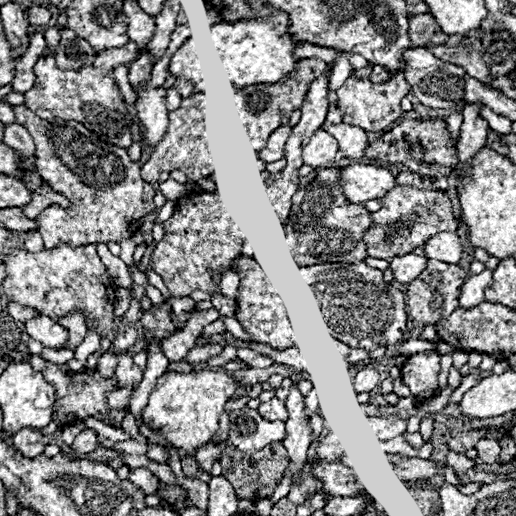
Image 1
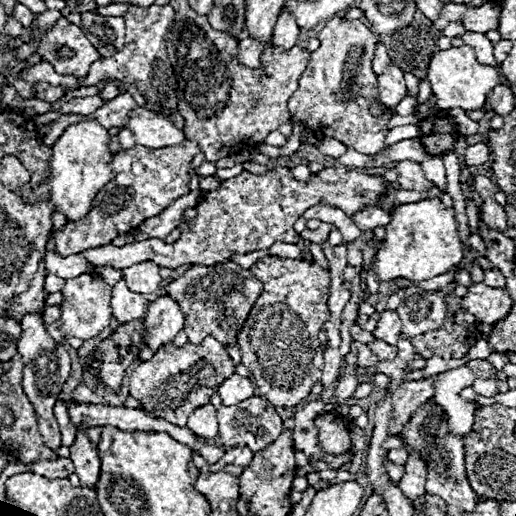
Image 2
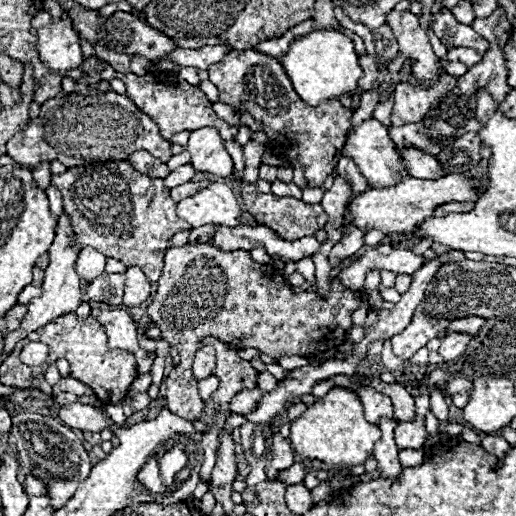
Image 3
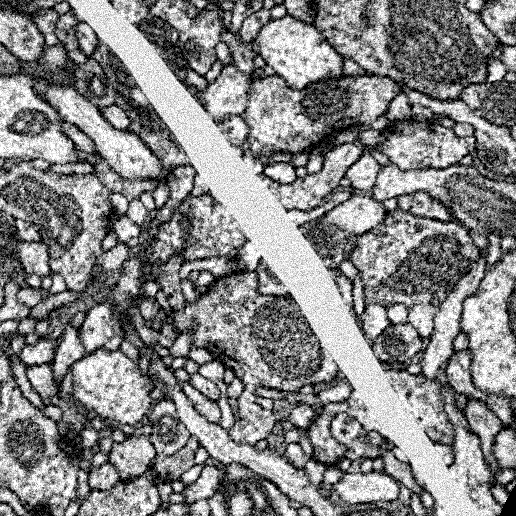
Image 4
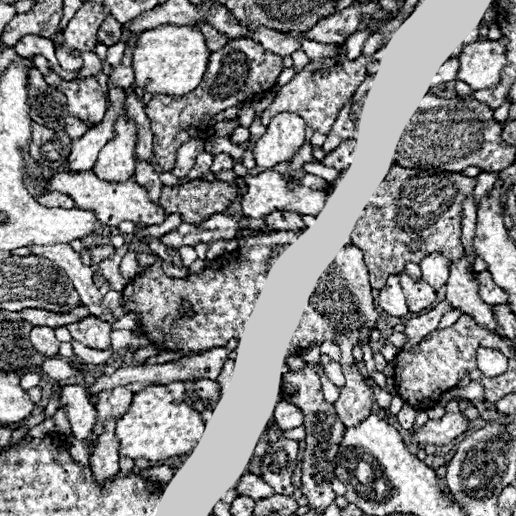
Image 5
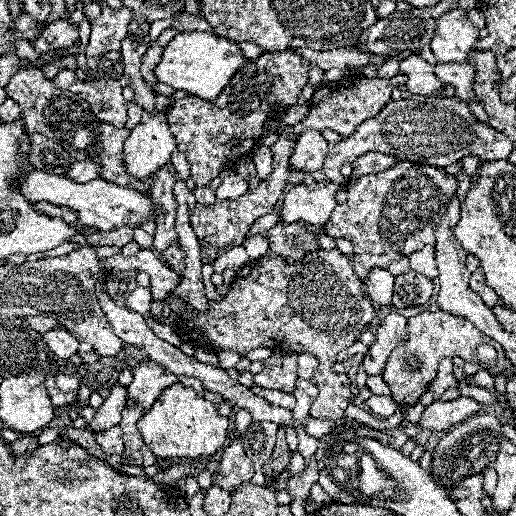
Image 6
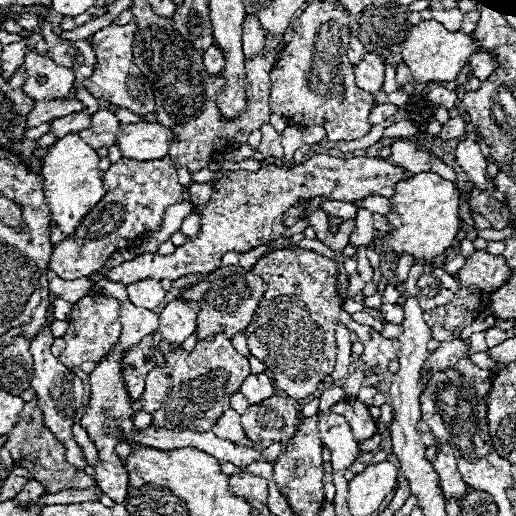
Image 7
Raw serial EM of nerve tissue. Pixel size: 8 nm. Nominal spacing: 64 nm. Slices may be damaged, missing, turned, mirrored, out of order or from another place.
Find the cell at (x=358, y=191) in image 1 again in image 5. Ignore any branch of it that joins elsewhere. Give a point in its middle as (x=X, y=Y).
(x=267, y=192)

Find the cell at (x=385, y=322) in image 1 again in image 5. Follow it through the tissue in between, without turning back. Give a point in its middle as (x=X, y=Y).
(x=329, y=295)

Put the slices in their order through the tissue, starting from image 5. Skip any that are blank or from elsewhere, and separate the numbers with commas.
5, 3, 6, 4, 7, 2, 1

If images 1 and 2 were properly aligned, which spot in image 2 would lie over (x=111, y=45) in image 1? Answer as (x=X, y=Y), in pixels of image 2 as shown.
(x=89, y=67)

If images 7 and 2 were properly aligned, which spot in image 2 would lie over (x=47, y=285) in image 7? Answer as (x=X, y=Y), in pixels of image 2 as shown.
(x=45, y=256)

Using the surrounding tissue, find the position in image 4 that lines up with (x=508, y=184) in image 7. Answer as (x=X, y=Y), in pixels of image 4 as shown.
(x=46, y=431)

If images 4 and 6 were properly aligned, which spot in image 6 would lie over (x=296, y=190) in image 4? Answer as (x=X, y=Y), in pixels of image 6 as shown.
(x=256, y=197)

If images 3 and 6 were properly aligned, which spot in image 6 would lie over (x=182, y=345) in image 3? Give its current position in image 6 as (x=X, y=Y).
(x=333, y=345)

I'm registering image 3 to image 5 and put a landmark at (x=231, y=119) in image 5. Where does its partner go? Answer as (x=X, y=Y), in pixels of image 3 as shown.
(x=261, y=130)

